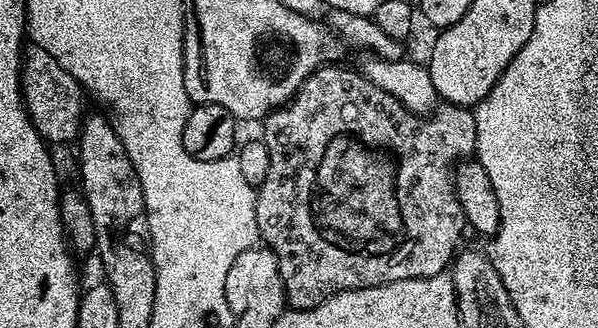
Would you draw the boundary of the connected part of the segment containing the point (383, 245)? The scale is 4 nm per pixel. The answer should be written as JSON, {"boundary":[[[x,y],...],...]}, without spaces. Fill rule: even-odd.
{"boundary":[[[372,90],[370,92],[371,96],[360,98],[359,104],[357,105],[357,113],[353,116],[353,137],[348,137],[346,133],[336,133],[333,137],[333,141],[328,143],[320,144],[317,141],[305,141],[304,143],[298,144],[294,149],[283,151],[277,157],[272,158],[268,165],[268,173],[264,177],[264,181],[261,184],[258,184],[257,193],[256,193],[256,221],[257,229],[259,230],[259,238],[265,244],[265,247],[272,252],[276,257],[276,263],[279,266],[280,279],[284,281],[284,297],[286,299],[286,306],[288,308],[294,309],[296,311],[312,311],[317,305],[326,303],[330,295],[342,295],[345,291],[356,291],[361,289],[359,283],[364,283],[366,287],[371,286],[367,279],[383,279],[383,275],[371,275],[371,267],[375,267],[375,255],[379,255],[379,251],[391,251],[391,243],[395,243],[395,235],[399,235],[399,195],[403,195],[403,191],[407,191],[407,179],[413,178],[416,172],[411,167],[411,155],[416,154],[416,147],[411,144],[411,118],[412,116],[408,112],[403,110],[403,104],[397,102],[393,96],[384,91]]]}

